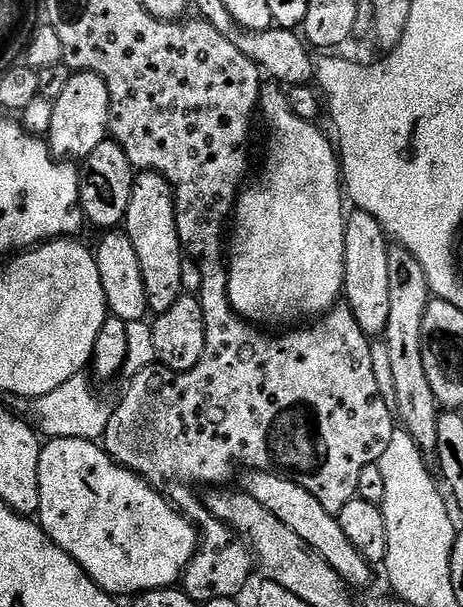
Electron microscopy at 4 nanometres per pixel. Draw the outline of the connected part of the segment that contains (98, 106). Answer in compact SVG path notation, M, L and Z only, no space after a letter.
M79 71L71 74L64 93L54 100L52 129L48 136L50 152L62 161L81 161L108 138L110 125L110 98L108 85L96 73Z

